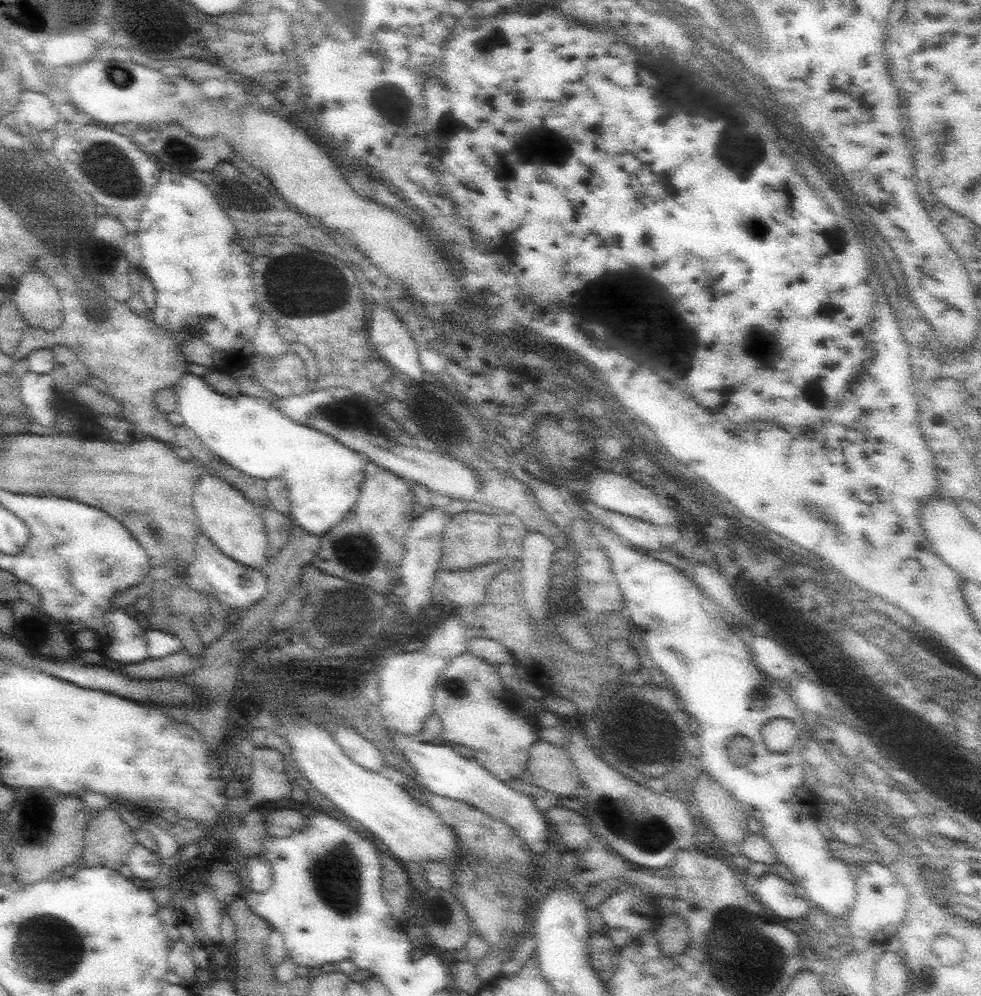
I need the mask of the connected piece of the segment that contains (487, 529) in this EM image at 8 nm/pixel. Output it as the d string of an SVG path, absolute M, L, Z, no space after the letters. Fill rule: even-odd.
M461 512L447 520L443 538L441 538L441 570L471 570L485 564L491 564L503 556L501 552L501 522L497 514L481 514L481 512Z

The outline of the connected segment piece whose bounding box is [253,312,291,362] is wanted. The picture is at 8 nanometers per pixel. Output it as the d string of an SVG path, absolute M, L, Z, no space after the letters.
M261 312L259 318L261 318L259 328L257 328L257 334L253 336L255 356L259 354L261 358L271 358L271 362L273 362L275 358L281 358L281 356L289 354L291 344L279 336L279 330L275 328L275 322L265 312Z

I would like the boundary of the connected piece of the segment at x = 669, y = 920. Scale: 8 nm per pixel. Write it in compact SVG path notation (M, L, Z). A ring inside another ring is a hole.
M675 914L665 916L663 922L659 922L657 930L655 930L655 938L659 944L659 950L663 956L679 956L683 954L683 950L687 948L689 942L689 934L687 934L687 924L683 918Z

